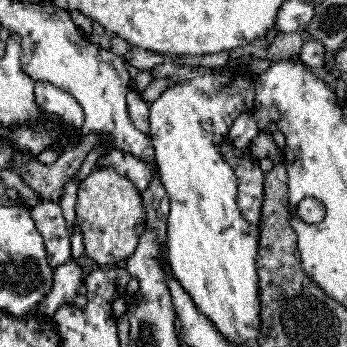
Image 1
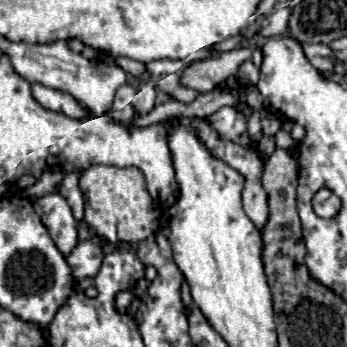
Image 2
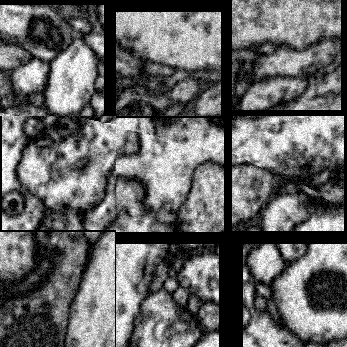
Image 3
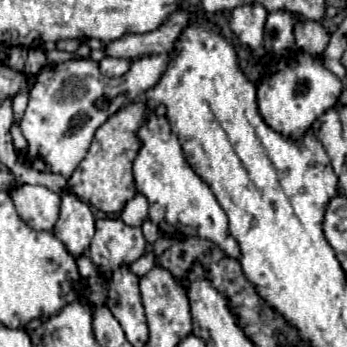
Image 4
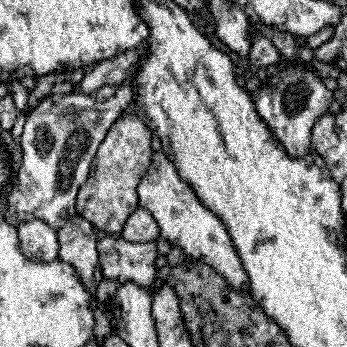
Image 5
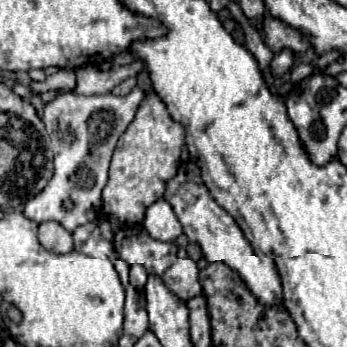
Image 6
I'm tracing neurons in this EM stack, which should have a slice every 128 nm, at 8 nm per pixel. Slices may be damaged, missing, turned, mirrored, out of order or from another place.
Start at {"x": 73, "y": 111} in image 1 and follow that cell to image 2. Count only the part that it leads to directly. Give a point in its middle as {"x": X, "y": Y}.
{"x": 61, "y": 102}

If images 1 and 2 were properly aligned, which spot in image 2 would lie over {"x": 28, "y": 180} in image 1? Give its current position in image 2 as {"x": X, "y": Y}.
{"x": 35, "y": 174}

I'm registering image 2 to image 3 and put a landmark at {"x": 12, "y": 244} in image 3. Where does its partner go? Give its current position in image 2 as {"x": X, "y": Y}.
{"x": 331, "y": 242}

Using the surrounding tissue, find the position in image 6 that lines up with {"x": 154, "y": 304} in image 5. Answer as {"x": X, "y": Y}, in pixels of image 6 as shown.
{"x": 183, "y": 303}

